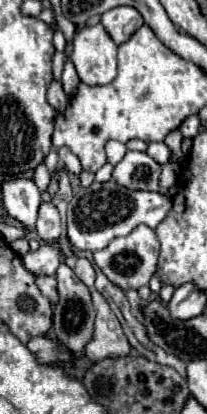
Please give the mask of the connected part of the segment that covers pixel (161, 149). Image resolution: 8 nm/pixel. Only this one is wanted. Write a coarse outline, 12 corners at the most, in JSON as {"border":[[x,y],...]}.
{"border":[[151,142],[147,154],[159,164],[171,160],[165,142]]}

